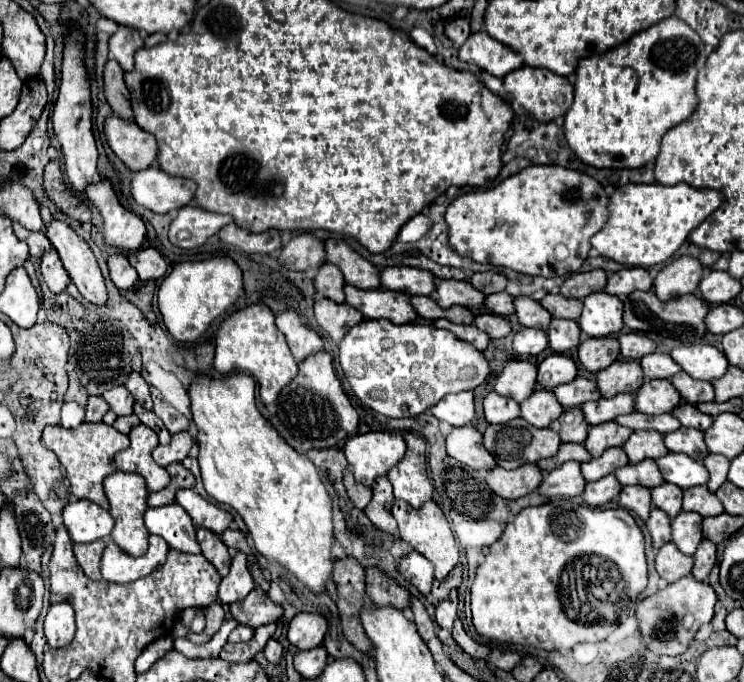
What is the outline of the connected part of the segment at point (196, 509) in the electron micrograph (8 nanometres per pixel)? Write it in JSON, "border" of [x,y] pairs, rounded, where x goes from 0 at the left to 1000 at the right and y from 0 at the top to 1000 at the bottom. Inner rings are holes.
{"border":[[[243,717],[243,720],[238,720],[235,735],[254,752],[254,758],[262,767],[262,773],[281,776],[281,779],[286,779],[292,784],[297,784],[313,764],[308,749],[281,738],[262,717]]]}

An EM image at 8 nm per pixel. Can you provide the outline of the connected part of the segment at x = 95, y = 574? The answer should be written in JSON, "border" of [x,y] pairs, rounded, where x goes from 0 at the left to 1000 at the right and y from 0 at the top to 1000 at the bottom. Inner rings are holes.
{"border":[[[125,793],[125,796],[117,796],[117,799],[101,799],[98,802],[103,826],[114,837],[114,843],[120,849],[125,849],[125,852],[133,852],[136,849],[133,823],[136,823],[138,805],[141,805],[141,796],[138,793]]]}

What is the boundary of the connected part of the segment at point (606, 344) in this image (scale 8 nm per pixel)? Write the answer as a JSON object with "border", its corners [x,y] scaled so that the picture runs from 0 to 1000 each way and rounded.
{"border":[[[792,494],[778,506],[778,529],[794,547],[819,538],[829,526],[832,526],[832,503],[827,494],[805,494],[805,497]]]}

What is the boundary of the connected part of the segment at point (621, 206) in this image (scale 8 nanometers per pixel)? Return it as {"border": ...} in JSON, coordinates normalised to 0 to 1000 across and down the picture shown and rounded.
{"border":[[[886,268],[875,271],[840,271],[832,274],[819,289],[819,321],[805,342],[797,345],[794,362],[805,368],[808,377],[829,383],[843,391],[878,391],[883,386],[897,383],[923,350],[926,339],[942,330],[966,301],[972,289],[966,280],[958,277],[931,277],[923,268],[910,268],[905,274],[891,274]]]}

